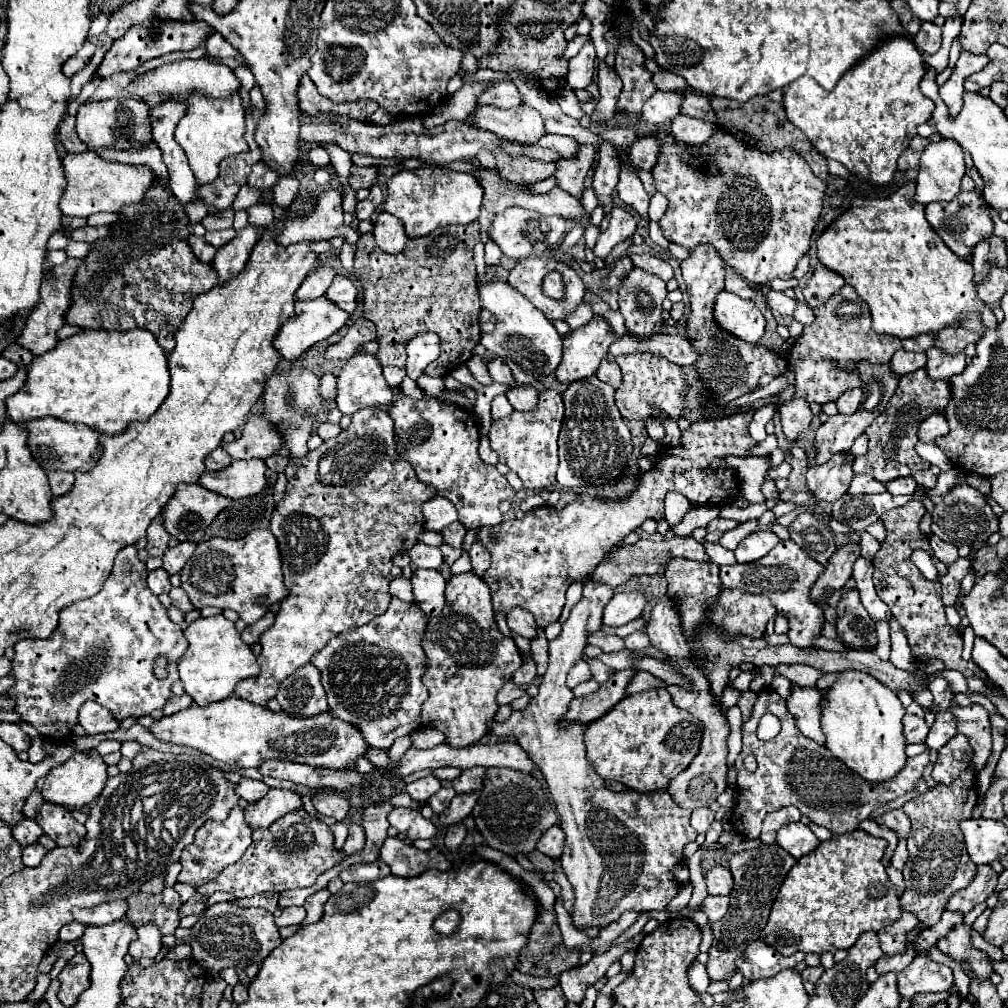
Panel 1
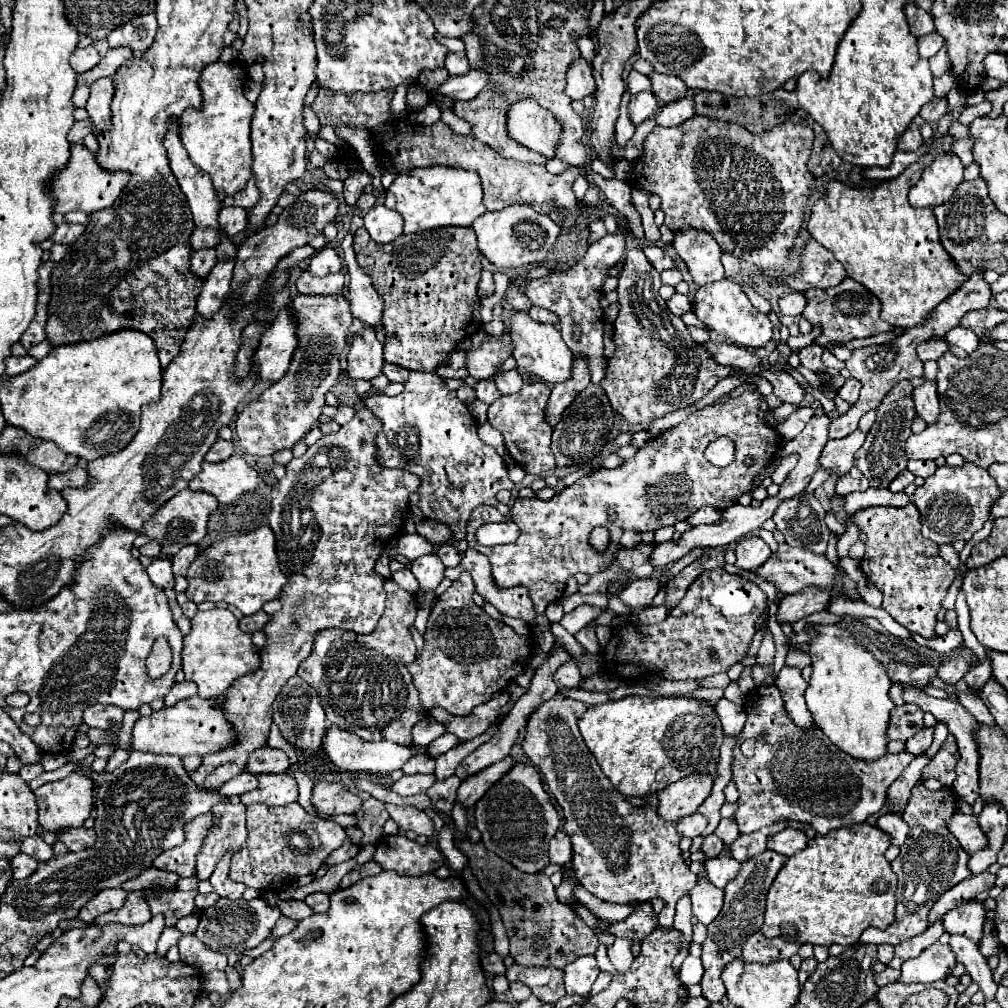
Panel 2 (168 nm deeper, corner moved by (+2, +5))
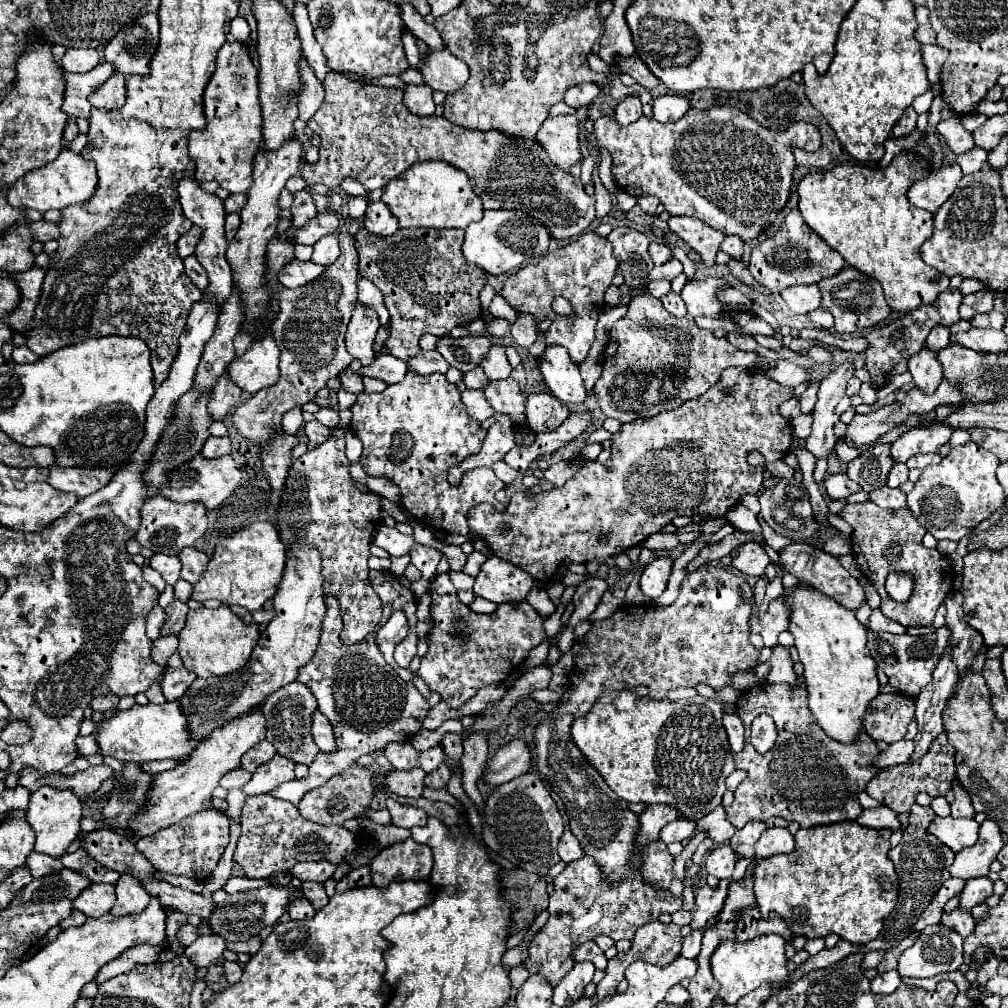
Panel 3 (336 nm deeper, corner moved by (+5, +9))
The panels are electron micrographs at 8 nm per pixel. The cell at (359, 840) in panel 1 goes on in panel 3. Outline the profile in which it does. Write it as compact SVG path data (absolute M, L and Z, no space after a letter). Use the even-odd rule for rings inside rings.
M322 860L322 862L300 862L292 868L292 876L300 882L326 882L334 874L336 866Z

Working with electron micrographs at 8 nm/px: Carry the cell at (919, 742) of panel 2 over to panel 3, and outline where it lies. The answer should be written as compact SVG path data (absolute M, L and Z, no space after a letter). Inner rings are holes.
M912 740L894 742L884 752L880 752L880 756L876 756L876 764L878 764L878 768L888 768L888 766L904 764L912 756L912 752L914 752L914 742Z

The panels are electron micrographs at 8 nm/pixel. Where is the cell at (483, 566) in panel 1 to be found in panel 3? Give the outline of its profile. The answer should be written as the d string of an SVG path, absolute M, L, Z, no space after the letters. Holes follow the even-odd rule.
M490 556L474 582L474 594L490 602L522 602L534 580L516 564L508 564L498 556Z

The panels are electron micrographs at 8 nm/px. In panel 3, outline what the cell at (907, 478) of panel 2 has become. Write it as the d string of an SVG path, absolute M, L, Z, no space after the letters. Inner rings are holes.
M894 464L894 468L888 474L888 486L898 488L906 480L908 480L908 466L906 464Z

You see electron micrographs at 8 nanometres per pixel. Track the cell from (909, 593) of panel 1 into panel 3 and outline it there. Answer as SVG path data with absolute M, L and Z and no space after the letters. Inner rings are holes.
M864 502L864 504L846 504L838 512L838 516L852 526L854 558L858 560L862 574L876 586L878 594L882 596L882 606L880 606L882 614L902 626L932 626L938 606L952 590L954 570L944 554L940 554L938 550L924 548L922 536L926 532L920 526L920 522L912 516L912 510L910 508L884 510L872 502ZM896 570L910 572L916 578L916 588L908 602L896 602L886 594L884 580L890 572Z

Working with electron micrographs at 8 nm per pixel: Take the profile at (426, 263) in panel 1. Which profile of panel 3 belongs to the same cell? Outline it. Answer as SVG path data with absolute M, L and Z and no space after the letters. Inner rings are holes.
M360 228L354 236L356 250L360 256L360 276L374 282L382 296L384 306L390 312L390 338L386 342L386 348L392 356L400 360L408 360L410 356L420 354L418 338L426 332L434 336L448 334L454 326L464 326L476 318L480 318L482 308L478 294L486 284L486 274L468 264L462 256L462 242L464 242L464 230L432 230L432 228L406 228L398 230L396 234L382 238L376 234L368 234L364 228Z

